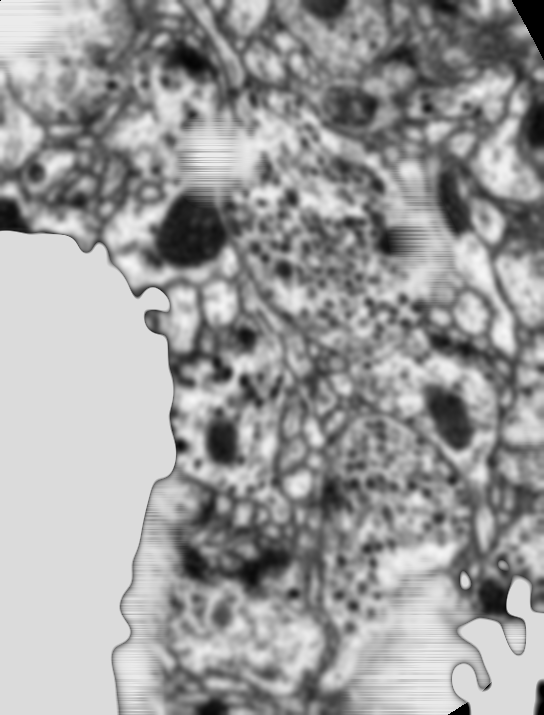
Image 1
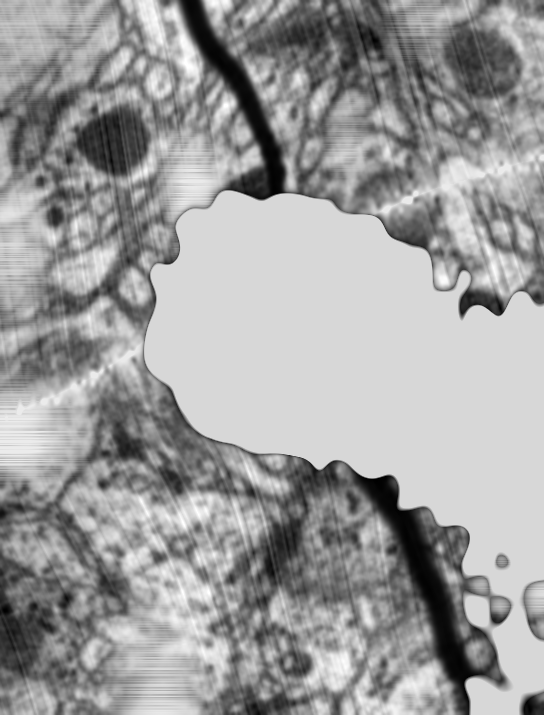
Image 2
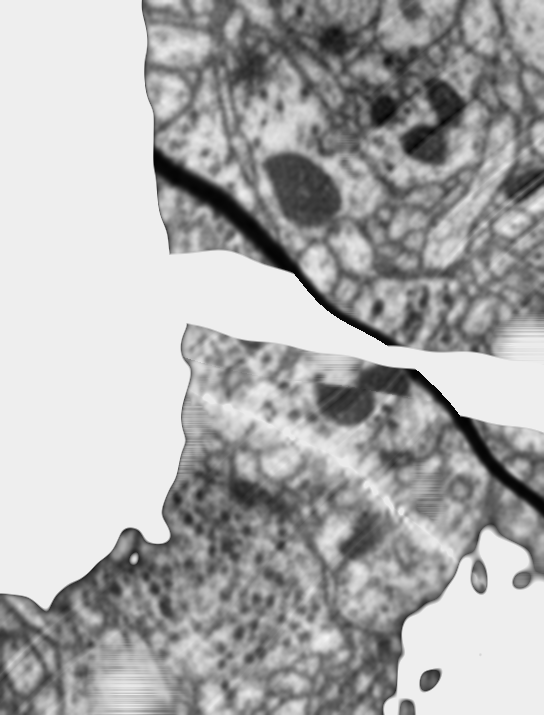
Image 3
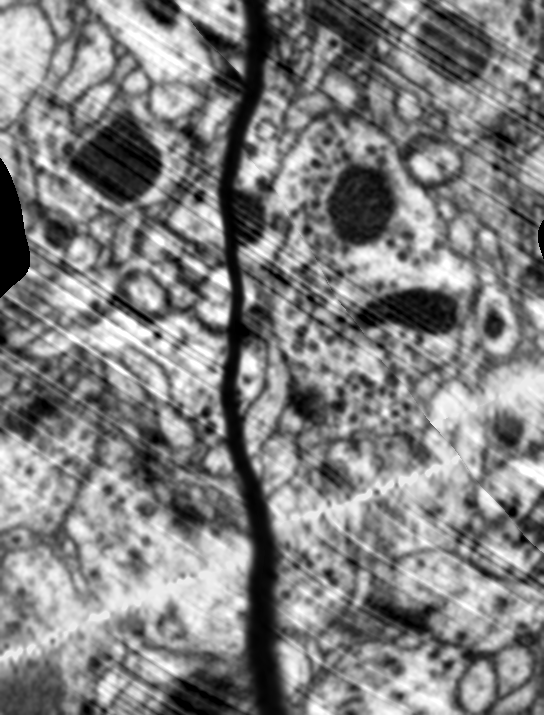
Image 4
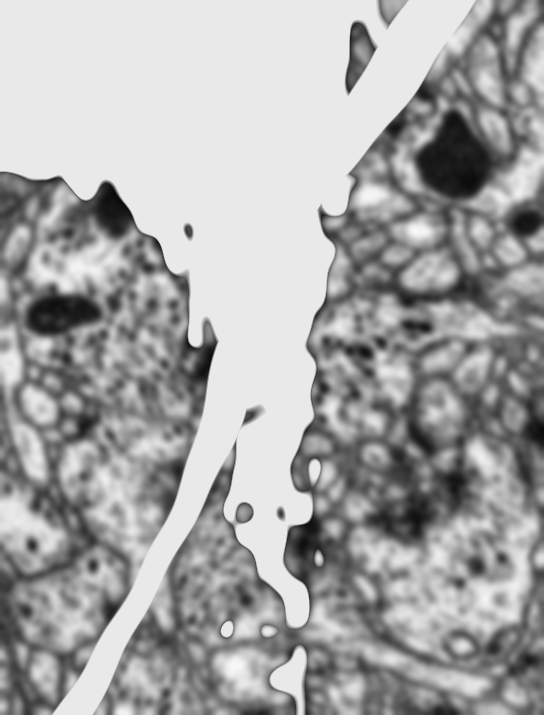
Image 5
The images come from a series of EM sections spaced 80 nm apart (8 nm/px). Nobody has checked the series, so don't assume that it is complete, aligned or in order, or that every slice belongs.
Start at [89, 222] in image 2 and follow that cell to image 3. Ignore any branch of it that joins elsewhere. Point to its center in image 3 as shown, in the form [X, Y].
[507, 222]

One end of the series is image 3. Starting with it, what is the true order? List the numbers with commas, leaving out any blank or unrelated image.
3, 1, 5, 4, 2

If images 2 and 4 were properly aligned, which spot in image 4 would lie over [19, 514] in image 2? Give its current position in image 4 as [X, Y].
[25, 541]

